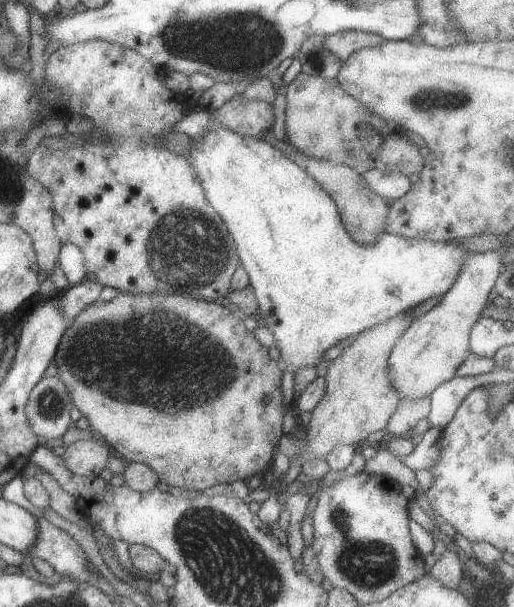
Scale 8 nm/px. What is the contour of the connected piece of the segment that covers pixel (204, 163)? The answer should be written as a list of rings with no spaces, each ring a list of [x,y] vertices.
[[[215,121],[207,123],[207,131],[201,137],[193,138],[193,143],[187,149],[187,158],[185,159],[191,165],[191,169],[195,171],[197,180],[201,183],[209,205],[222,217],[227,231],[229,231],[235,242],[240,265],[248,275],[248,283],[258,303],[256,316],[263,318],[265,327],[269,328],[273,339],[275,339],[275,347],[280,353],[279,363],[282,369],[293,371],[293,374],[295,371],[303,369],[303,367],[316,367],[323,363],[321,359],[323,351],[327,351],[331,346],[339,345],[343,339],[355,336],[364,329],[369,329],[369,327],[375,327],[375,325],[391,319],[397,313],[409,311],[409,309],[413,309],[416,305],[421,305],[427,299],[441,297],[441,295],[447,293],[449,288],[454,285],[462,263],[471,255],[470,252],[465,251],[465,243],[462,243],[462,246],[457,245],[452,240],[434,242],[423,241],[422,239],[407,239],[398,235],[388,234],[387,232],[381,233],[373,245],[359,245],[351,237],[348,237],[348,233],[341,223],[337,206],[333,203],[329,194],[325,193],[323,188],[309,177],[299,165],[295,165],[291,159],[287,159],[273,145],[269,145],[269,143],[261,139],[237,135],[237,133],[225,129],[223,125],[215,123]]]

